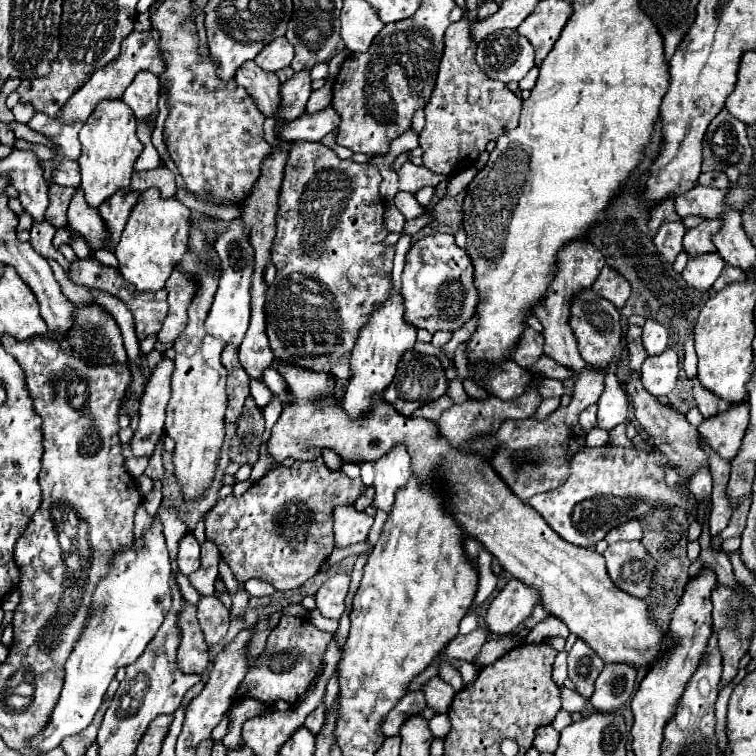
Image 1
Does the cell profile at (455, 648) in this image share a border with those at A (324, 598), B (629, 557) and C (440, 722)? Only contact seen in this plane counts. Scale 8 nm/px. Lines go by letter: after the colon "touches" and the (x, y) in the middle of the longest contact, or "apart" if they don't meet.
A: apart
B: apart
C: apart

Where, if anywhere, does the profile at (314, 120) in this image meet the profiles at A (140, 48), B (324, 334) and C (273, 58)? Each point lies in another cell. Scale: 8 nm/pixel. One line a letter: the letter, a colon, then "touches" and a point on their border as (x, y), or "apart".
A: apart
B: touches (306, 140)
C: apart

